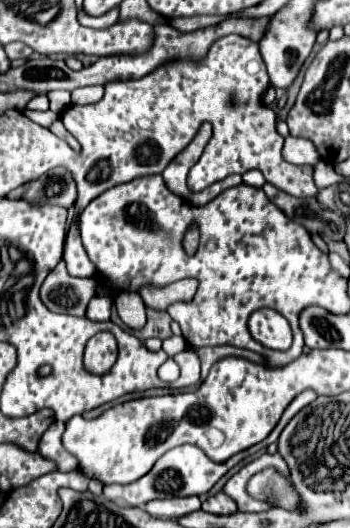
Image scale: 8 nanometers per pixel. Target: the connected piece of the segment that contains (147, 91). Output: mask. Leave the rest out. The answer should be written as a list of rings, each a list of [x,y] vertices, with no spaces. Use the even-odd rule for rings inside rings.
[[[226,35],[214,41],[212,49],[208,49],[206,57],[200,61],[174,59],[142,79],[110,81],[104,85],[106,93],[102,101],[66,109],[62,121],[82,147],[78,157],[74,157],[74,165],[70,165],[77,186],[76,215],[110,187],[148,175],[160,175],[194,139],[204,121],[212,124],[213,134],[202,157],[188,173],[192,193],[228,175],[243,175],[258,169],[276,189],[294,197],[316,195],[318,189],[312,179],[312,167],[293,165],[282,159],[284,137],[276,131],[276,113],[260,99],[268,85],[258,43],[240,35]],[[232,101],[244,101],[244,105],[234,105]]]

